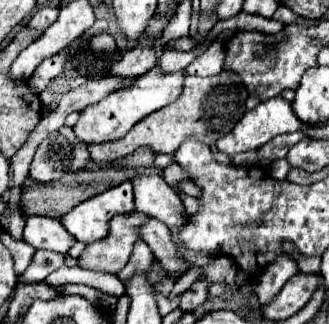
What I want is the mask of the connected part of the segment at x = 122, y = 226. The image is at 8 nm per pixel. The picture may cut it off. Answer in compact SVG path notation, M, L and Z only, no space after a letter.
M130 213L130 215L114 215L110 219L110 231L106 239L98 239L88 243L84 253L78 257L80 269L100 271L100 273L118 273L128 263L132 247L140 237L138 225L146 215Z

